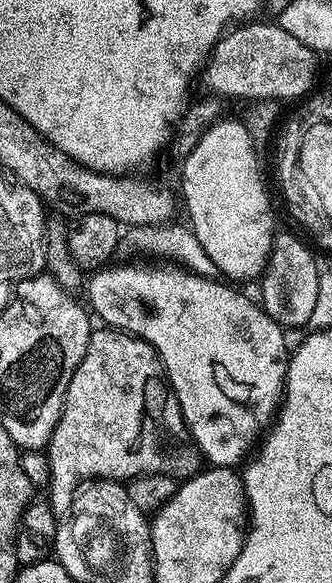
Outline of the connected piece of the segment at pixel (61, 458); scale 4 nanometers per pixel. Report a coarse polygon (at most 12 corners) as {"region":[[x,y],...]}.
{"region":[[92,330],[45,448],[49,502],[205,463],[155,348]]}

